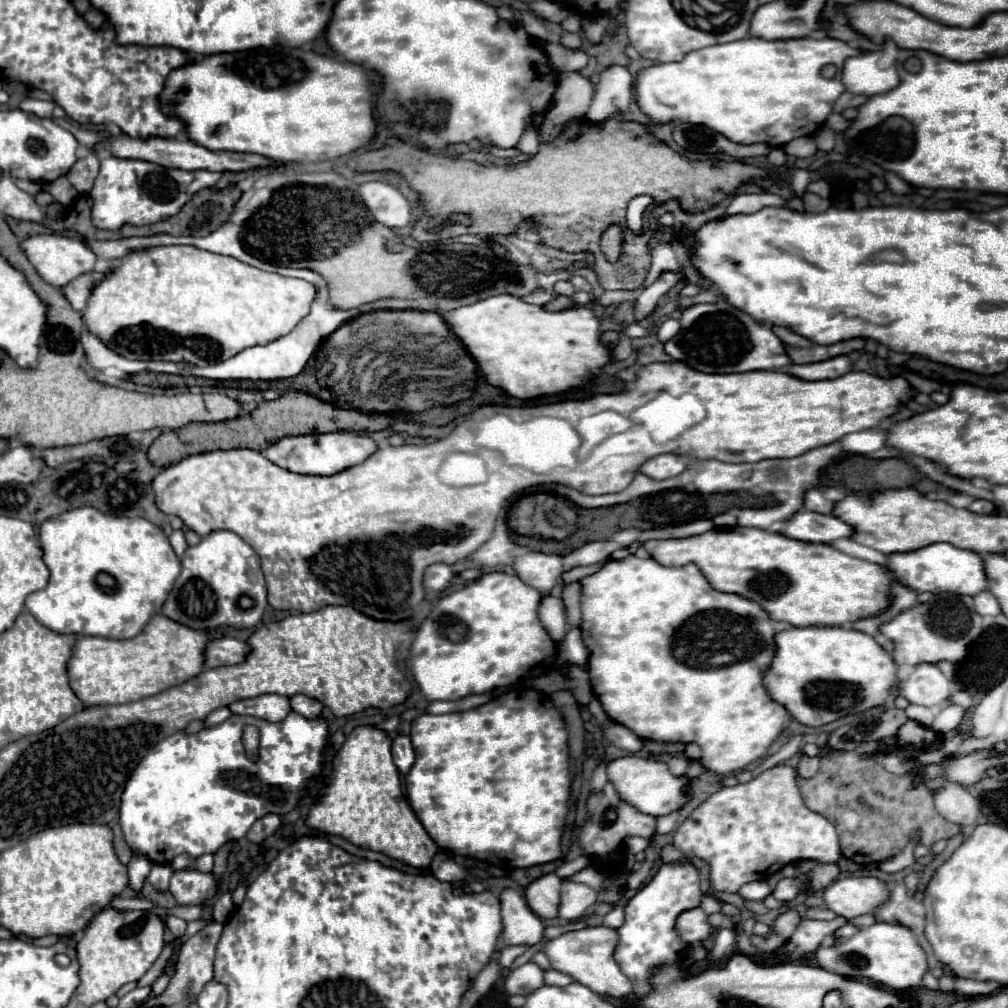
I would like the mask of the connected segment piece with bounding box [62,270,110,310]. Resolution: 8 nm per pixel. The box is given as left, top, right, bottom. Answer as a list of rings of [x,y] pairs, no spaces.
[[[110,270],[88,272],[88,274],[82,274],[82,276],[74,278],[70,284],[66,284],[62,288],[62,292],[70,300],[72,308],[74,310],[84,310],[84,306],[88,304],[88,298],[92,296],[92,290],[96,288],[96,282],[102,282],[108,274],[110,274]]]

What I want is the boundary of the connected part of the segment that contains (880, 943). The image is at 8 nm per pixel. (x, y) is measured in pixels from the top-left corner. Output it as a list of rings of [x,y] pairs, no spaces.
[[[872,924],[860,932],[856,932],[848,942],[840,946],[828,946],[816,950],[816,962],[820,968],[842,974],[842,976],[862,976],[872,982],[884,984],[890,990],[908,990],[920,988],[922,978],[928,972],[926,952],[916,942],[916,936],[910,928],[900,924]]]

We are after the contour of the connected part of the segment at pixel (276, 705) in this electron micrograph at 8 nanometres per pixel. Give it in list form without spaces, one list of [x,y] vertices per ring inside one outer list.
[[[262,694],[256,698],[246,698],[246,700],[238,700],[230,706],[232,714],[248,714],[248,716],[256,716],[268,722],[280,722],[286,718],[286,714],[290,712],[290,704],[286,696],[280,694]]]

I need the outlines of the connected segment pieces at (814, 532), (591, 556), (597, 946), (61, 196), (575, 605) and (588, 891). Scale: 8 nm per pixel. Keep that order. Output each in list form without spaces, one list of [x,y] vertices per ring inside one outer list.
[[[802,510],[786,522],[784,536],[802,542],[826,544],[840,538],[850,538],[854,532],[856,530],[850,524],[846,524],[836,516],[824,516],[824,514]]]
[[[622,530],[622,532],[616,532],[608,540],[590,542],[590,544],[570,552],[568,556],[564,556],[564,570],[570,570],[574,566],[590,566],[590,564],[604,560],[610,552],[614,552],[620,546],[620,540],[632,540],[634,534],[636,534],[636,530]]]
[[[596,926],[596,928],[582,928],[576,932],[562,934],[560,938],[552,940],[546,946],[546,956],[552,962],[552,968],[564,974],[570,974],[576,982],[588,986],[592,992],[600,996],[614,996],[614,998],[634,998],[632,984],[628,978],[620,972],[618,964],[612,958],[612,950],[616,946],[618,934],[614,928]]]
[[[60,176],[60,178],[52,180],[52,182],[44,182],[42,188],[44,188],[46,192],[50,192],[50,194],[54,196],[54,200],[60,202],[60,204],[64,204],[64,206],[72,204],[72,202],[80,196],[80,194],[74,190],[74,186],[68,182],[66,176]]]
[[[568,584],[568,586],[564,586],[562,600],[564,600],[564,606],[566,606],[568,624],[578,628],[580,622],[582,622],[582,614],[580,614],[580,586],[578,586],[578,584]]]
[[[564,880],[558,916],[564,920],[578,920],[596,902],[596,898],[598,898],[598,894],[594,888],[572,882],[572,880]]]

